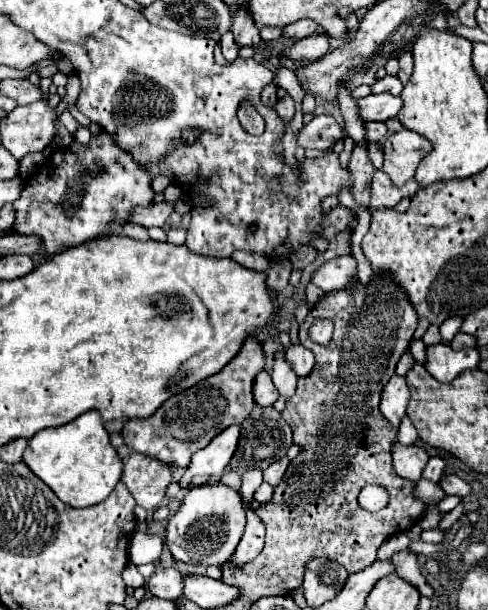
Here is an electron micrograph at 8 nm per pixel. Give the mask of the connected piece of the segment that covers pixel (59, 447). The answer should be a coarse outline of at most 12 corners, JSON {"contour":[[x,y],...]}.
{"contour":[[98,411],[38,431],[22,461],[70,507],[122,475]]}

